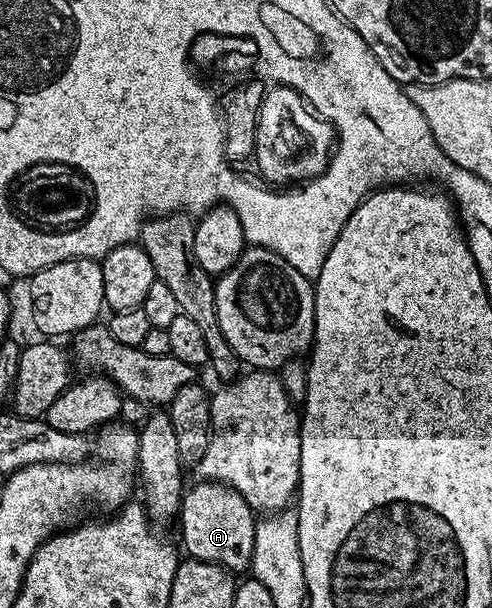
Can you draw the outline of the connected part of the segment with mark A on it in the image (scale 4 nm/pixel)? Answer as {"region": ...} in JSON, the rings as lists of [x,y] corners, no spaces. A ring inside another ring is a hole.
{"region":[[[199,480],[182,494],[182,508],[178,510],[176,524],[182,528],[182,545],[187,558],[220,565],[234,575],[242,575],[250,569],[253,559],[253,543],[256,533],[255,510],[251,509],[234,489],[219,481]]]}

